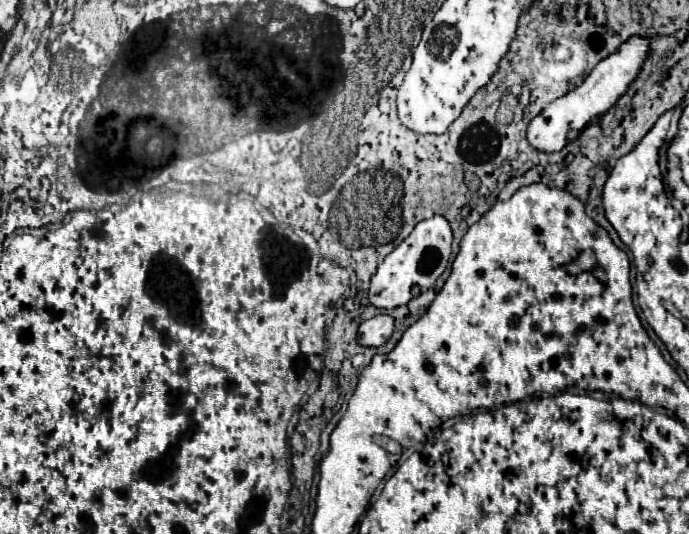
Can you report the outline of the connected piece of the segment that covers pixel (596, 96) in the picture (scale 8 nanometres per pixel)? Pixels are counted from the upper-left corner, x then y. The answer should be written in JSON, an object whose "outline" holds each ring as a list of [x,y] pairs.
{"outline":[[[633,36],[631,40],[627,40],[621,50],[605,60],[601,60],[591,74],[583,80],[581,86],[569,90],[565,96],[553,100],[545,110],[541,110],[527,126],[527,140],[533,148],[537,148],[539,152],[559,152],[561,148],[567,146],[567,142],[573,142],[581,130],[591,124],[593,120],[597,122],[601,114],[605,114],[621,94],[625,94],[627,86],[635,80],[643,60],[645,60],[645,52],[649,50],[649,40]]]}

